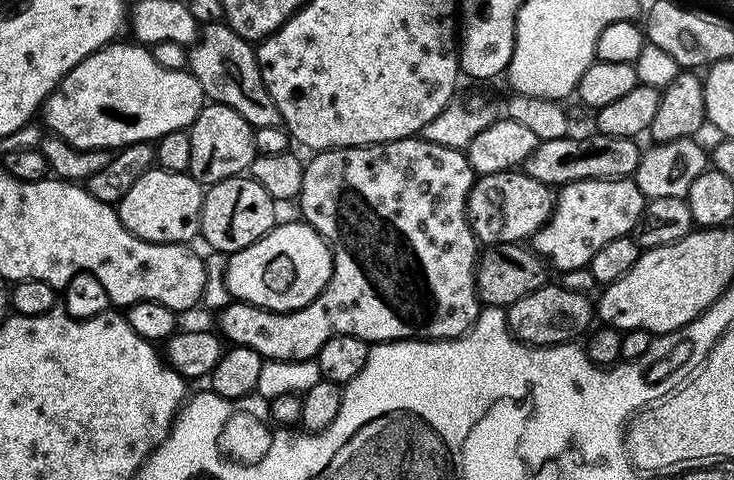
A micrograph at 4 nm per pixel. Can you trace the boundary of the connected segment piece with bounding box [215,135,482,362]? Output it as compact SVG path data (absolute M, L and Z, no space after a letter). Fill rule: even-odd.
M419 135L407 136L401 140L388 140L385 144L367 144L357 148L326 148L315 153L316 156L304 165L302 190L299 194L300 214L303 223L309 224L332 249L332 273L326 286L306 306L293 312L271 312L253 304L228 302L220 312L215 327L219 335L229 345L254 350L265 360L282 362L302 362L315 360L318 350L335 336L353 336L362 338L372 344L383 344L394 340L453 340L468 332L480 317L482 305L480 295L476 292L476 262L478 259L478 241L471 230L467 218L467 196L472 184L477 180L476 171L470 166L467 155L459 148L434 146Z

